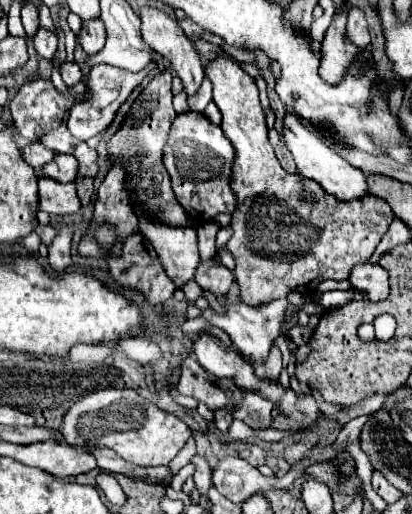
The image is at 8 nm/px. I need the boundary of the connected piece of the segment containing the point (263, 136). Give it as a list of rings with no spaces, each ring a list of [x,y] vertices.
[[[216,57],[206,65],[206,77],[212,81],[214,87],[214,103],[222,113],[222,131],[232,143],[236,151],[236,159],[232,165],[230,187],[236,195],[236,211],[232,213],[230,227],[234,229],[232,239],[228,241],[228,251],[236,261],[236,283],[240,285],[240,295],[254,295],[254,293],[284,293],[290,289],[301,291],[305,296],[314,292],[318,283],[324,279],[344,281],[350,275],[350,269],[358,263],[366,263],[374,249],[378,247],[380,239],[388,231],[394,213],[384,199],[368,195],[366,199],[356,199],[350,203],[342,203],[332,195],[326,195],[318,183],[308,181],[300,175],[286,173],[268,140],[266,117],[258,101],[258,87],[254,79],[242,71],[240,63],[228,57]]]

